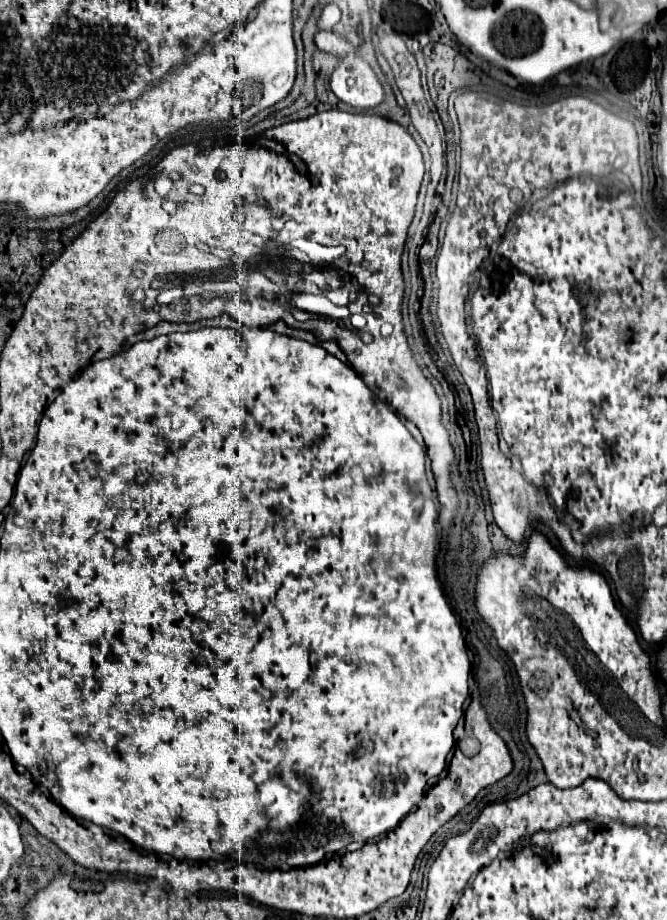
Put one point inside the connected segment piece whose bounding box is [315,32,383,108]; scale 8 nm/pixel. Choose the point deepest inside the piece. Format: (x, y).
(353, 82)

